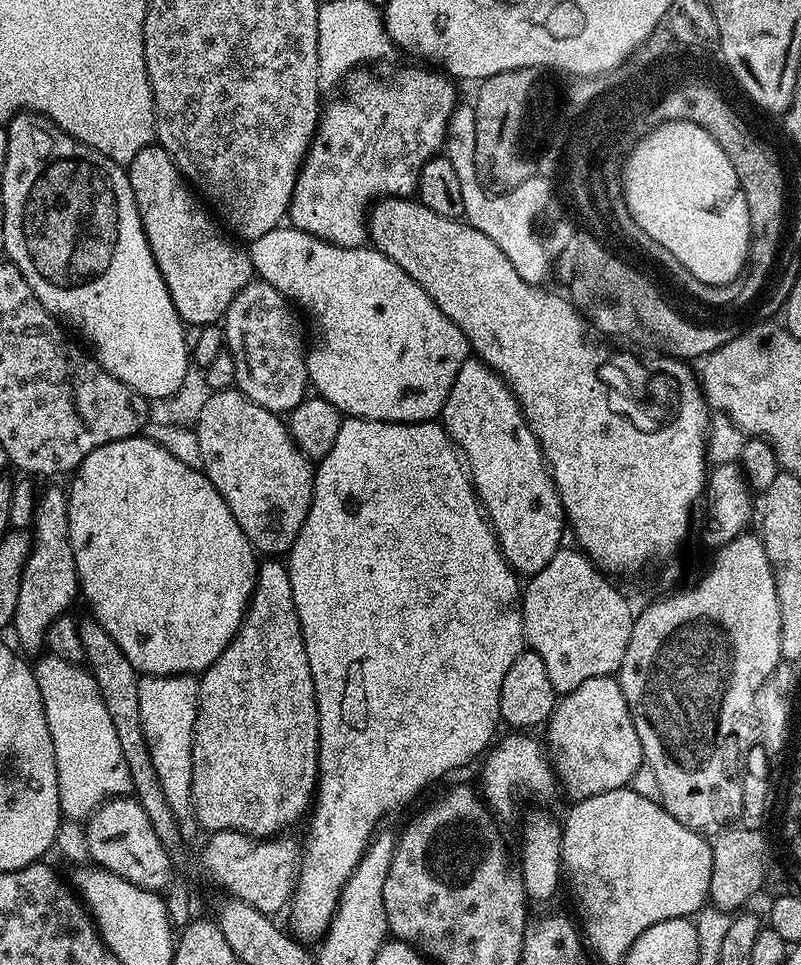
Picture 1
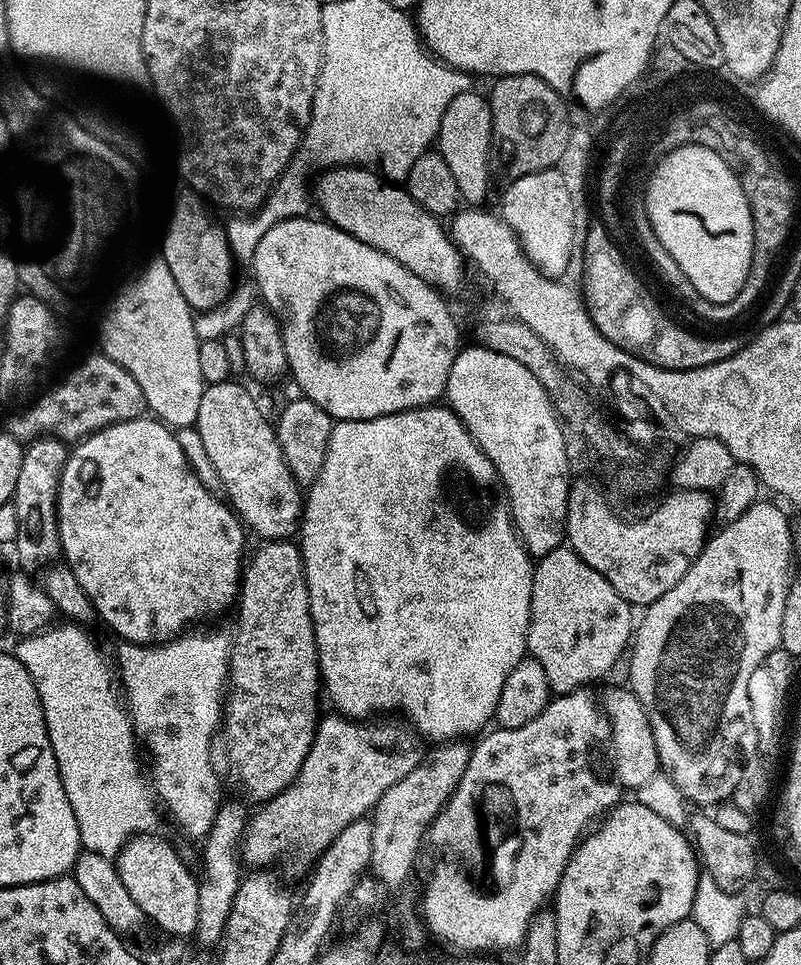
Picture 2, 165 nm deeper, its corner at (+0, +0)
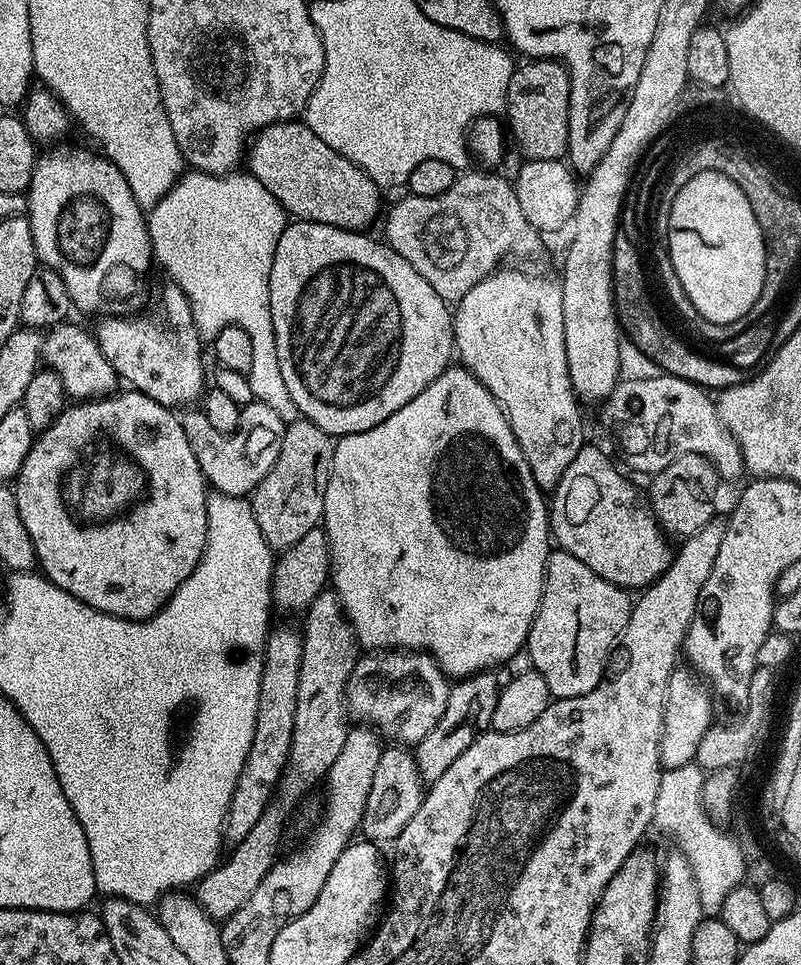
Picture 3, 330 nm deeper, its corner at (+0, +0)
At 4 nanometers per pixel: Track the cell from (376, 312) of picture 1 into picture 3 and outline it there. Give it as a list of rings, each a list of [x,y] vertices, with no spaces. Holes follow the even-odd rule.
[[[296,220],[285,223],[282,238],[278,238],[278,250],[274,250],[274,262],[270,266],[270,318],[274,318],[274,342],[278,342],[278,366],[282,366],[282,379],[290,389],[290,398],[294,398],[294,406],[298,406],[301,417],[314,422],[314,426],[333,438],[358,434],[362,430],[378,426],[378,422],[386,422],[386,418],[390,418],[394,410],[402,410],[406,402],[418,398],[418,394],[422,394],[422,390],[426,390],[426,386],[430,386],[434,378],[441,376],[454,360],[454,312],[449,301],[437,294],[434,286],[430,286],[430,282],[426,282],[426,278],[422,278],[422,274],[418,274],[418,270],[414,270],[410,262],[406,262],[403,254],[377,240],[371,240],[368,234],[360,230]]]

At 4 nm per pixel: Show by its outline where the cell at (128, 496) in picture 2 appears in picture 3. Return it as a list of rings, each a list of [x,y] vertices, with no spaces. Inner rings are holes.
[[[135,390],[117,391],[115,394],[72,402],[64,411],[54,418],[54,422],[32,441],[30,454],[26,454],[26,462],[22,462],[22,470],[16,475],[14,491],[18,502],[18,514],[22,514],[22,523],[26,526],[26,534],[30,534],[30,542],[34,542],[36,563],[39,571],[47,576],[51,584],[57,584],[62,590],[69,592],[74,598],[86,602],[94,610],[102,610],[111,616],[123,620],[149,620],[190,578],[190,574],[204,557],[204,548],[208,545],[208,523],[206,522],[206,481],[198,466],[198,458],[194,458],[194,450],[190,450],[190,442],[186,442],[186,434],[180,425],[180,416],[173,409],[154,402],[146,394]]]

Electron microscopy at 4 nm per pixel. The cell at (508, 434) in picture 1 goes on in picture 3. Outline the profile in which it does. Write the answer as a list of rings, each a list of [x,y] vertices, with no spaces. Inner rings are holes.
[[[497,270],[487,276],[474,290],[470,290],[458,301],[452,317],[452,338],[454,352],[459,363],[473,372],[490,390],[490,394],[503,407],[530,462],[534,482],[542,490],[555,490],[566,466],[574,462],[578,450],[586,447],[584,424],[580,421],[580,405],[576,392],[572,389],[567,370],[566,342],[563,340],[563,290],[561,281],[554,275],[542,276],[524,270]]]

